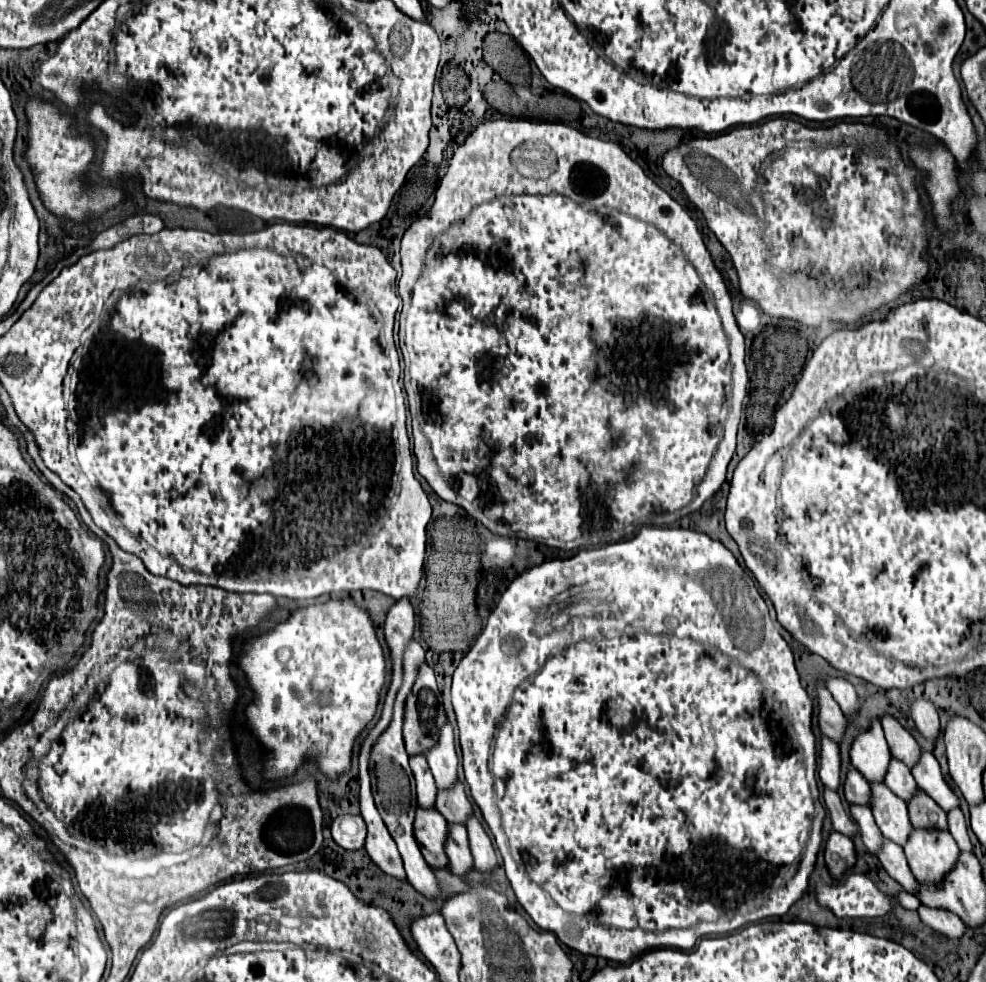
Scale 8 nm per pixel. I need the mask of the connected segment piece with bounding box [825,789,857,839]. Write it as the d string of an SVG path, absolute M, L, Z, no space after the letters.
M825 789L825 805L827 805L827 811L831 815L831 821L833 821L833 829L847 835L849 839L853 839L857 835L857 825L855 821L847 815L847 811L843 809L841 805L841 799L837 793L833 793L831 789Z

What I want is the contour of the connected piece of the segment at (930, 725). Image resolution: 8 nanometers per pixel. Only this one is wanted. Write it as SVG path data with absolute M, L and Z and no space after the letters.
M915 699L911 703L911 717L917 725L917 731L929 739L929 741L935 741L937 735L939 735L939 715L933 707L931 701L927 699Z

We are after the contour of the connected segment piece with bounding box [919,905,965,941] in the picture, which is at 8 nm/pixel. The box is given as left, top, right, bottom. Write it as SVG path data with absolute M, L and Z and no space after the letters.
M921 905L919 907L919 917L925 925L929 925L931 929L935 929L937 933L945 935L947 939L953 939L953 941L959 941L959 937L963 937L965 933L965 925L963 921L953 915L951 911L945 911L945 909L931 909L931 907L925 907Z

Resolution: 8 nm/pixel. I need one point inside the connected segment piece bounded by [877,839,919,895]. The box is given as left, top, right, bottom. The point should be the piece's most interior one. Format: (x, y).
(891, 856)

